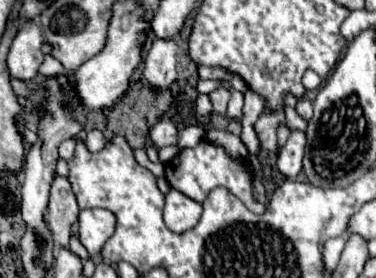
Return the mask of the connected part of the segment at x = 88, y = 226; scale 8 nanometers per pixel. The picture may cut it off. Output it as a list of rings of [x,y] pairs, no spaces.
[[[86,209],[80,211],[80,243],[90,255],[102,251],[106,239],[114,233],[116,219],[108,209]]]

